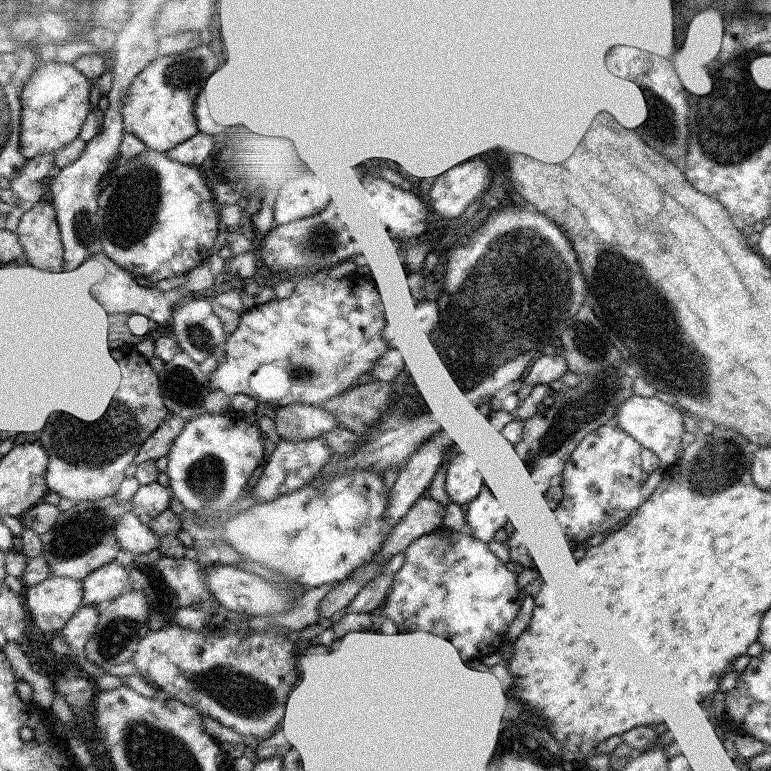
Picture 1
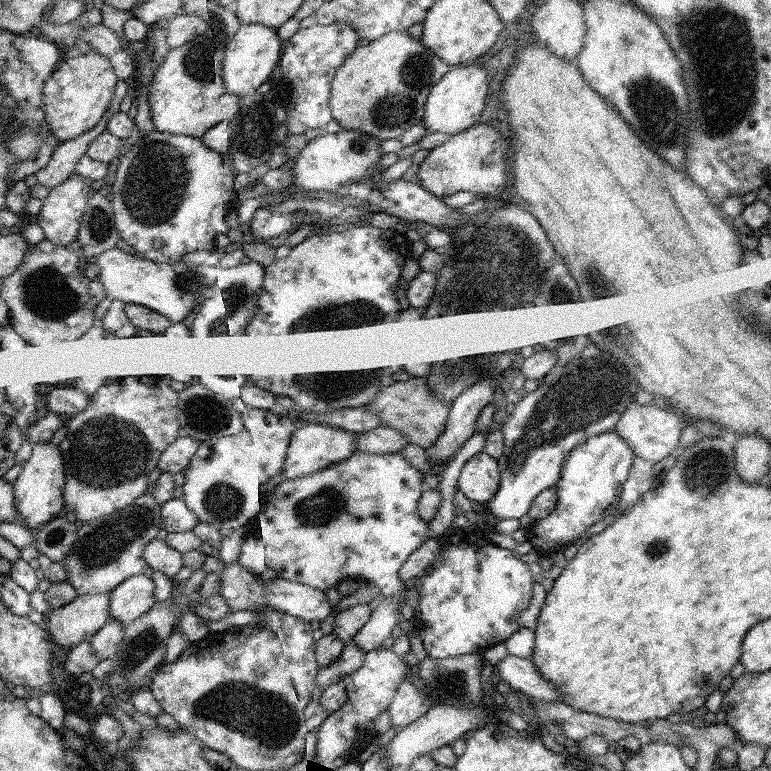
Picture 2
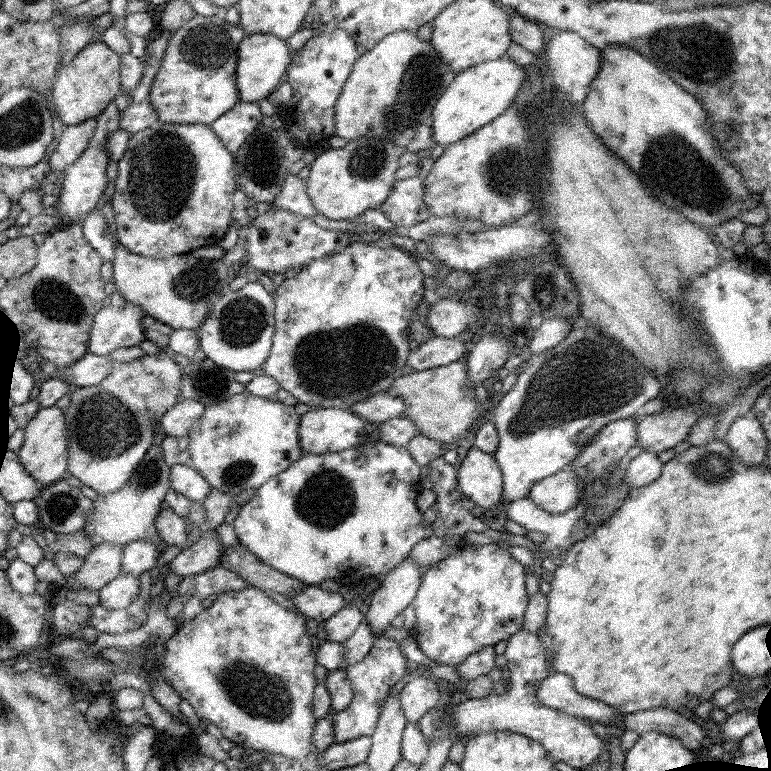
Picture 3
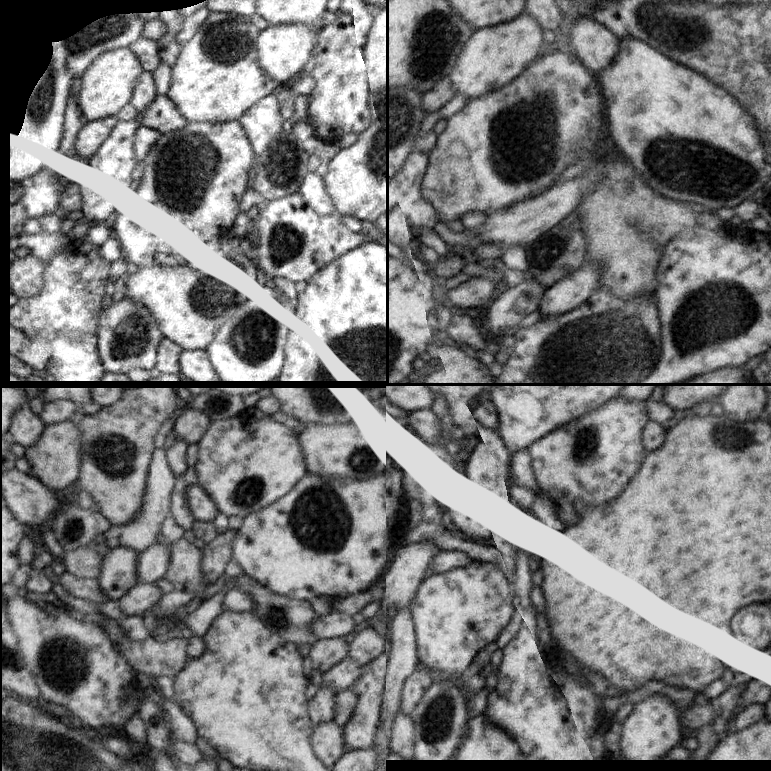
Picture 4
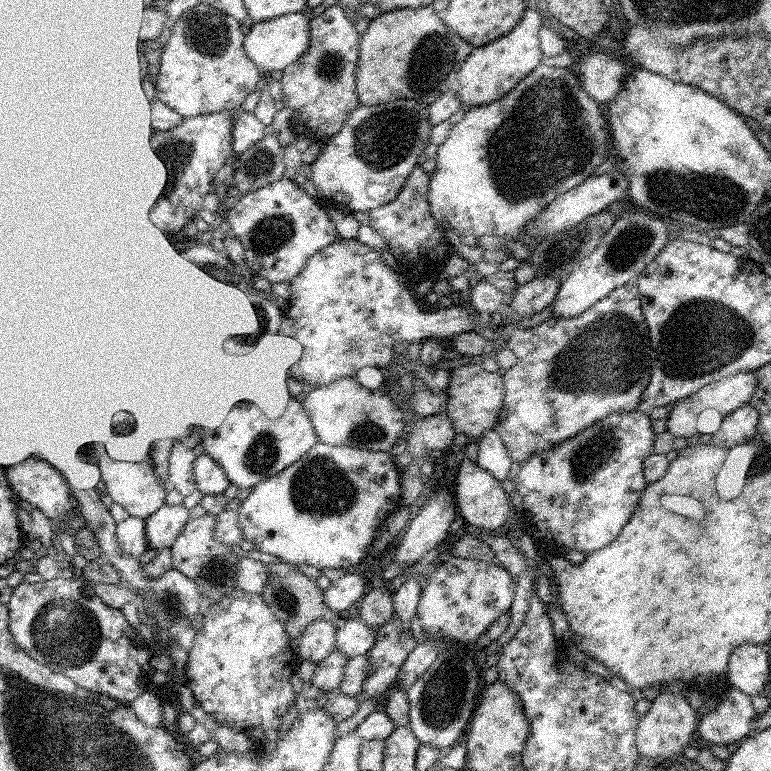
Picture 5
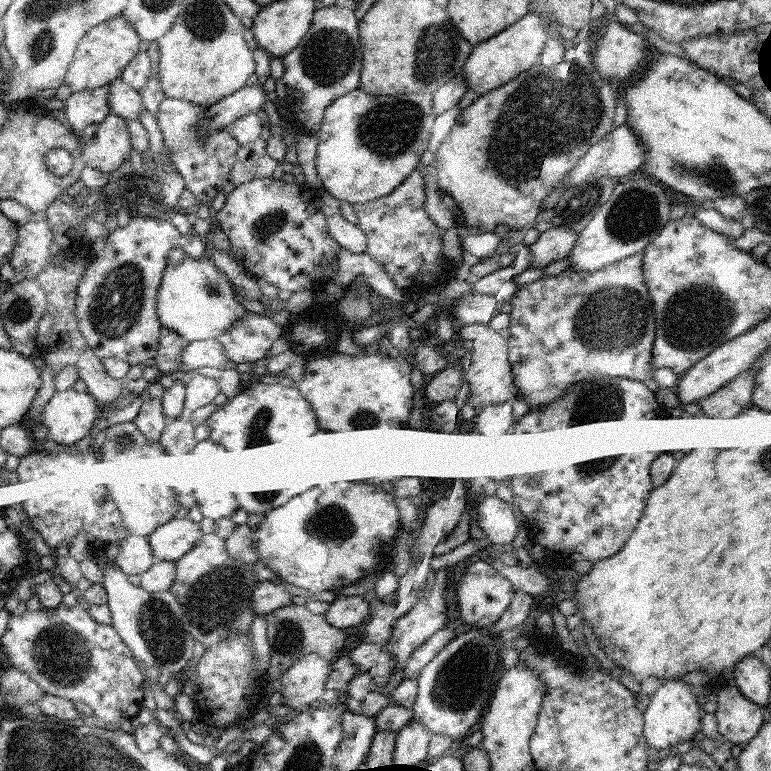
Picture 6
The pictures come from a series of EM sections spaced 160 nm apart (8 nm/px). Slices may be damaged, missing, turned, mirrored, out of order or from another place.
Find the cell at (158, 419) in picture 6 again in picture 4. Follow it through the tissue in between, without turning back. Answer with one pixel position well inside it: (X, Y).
(141, 534)

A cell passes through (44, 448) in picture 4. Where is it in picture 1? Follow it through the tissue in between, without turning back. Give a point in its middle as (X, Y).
(19, 481)

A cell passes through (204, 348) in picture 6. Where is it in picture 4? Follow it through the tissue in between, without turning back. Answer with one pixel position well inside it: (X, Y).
(196, 365)

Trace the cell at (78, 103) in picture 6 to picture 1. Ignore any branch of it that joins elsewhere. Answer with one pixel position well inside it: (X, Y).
(33, 186)

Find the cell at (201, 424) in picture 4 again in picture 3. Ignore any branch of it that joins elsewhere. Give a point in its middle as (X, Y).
(176, 422)

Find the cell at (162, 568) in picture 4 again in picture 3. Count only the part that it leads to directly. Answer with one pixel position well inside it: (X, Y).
(139, 558)

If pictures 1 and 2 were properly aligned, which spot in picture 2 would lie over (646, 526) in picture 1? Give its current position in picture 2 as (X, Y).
(633, 538)

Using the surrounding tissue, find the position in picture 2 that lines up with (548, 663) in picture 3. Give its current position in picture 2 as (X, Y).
(548, 660)

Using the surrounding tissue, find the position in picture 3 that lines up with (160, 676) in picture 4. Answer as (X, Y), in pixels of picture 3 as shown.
(162, 651)

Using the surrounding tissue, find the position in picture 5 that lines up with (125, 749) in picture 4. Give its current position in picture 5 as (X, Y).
(128, 723)

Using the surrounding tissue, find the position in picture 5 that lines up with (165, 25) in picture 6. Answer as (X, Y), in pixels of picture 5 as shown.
(171, 31)

